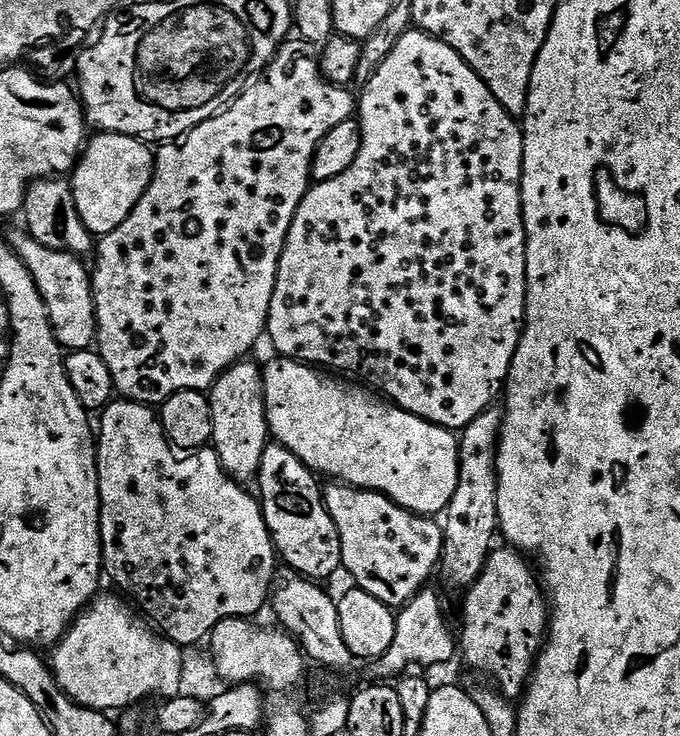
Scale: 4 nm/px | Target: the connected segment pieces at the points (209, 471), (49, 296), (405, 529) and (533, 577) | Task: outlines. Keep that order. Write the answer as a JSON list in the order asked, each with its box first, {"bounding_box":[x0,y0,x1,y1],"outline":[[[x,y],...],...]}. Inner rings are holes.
[{"bounding_box":[96,398,278,646],"outline":[[[123,398],[113,399],[107,408],[99,413],[98,439],[96,442],[96,469],[98,470],[98,486],[100,487],[100,541],[102,542],[102,554],[104,555],[104,572],[121,588],[119,591],[125,597],[134,601],[135,607],[163,635],[181,646],[196,644],[199,640],[207,641],[212,631],[223,622],[223,620],[234,620],[237,618],[252,618],[252,615],[260,607],[267,605],[270,593],[277,579],[276,564],[278,557],[276,547],[272,545],[272,535],[268,533],[268,527],[264,521],[264,510],[255,495],[247,492],[243,483],[237,482],[228,475],[222,462],[218,458],[216,449],[205,446],[193,451],[185,460],[179,460],[175,456],[173,445],[169,444],[168,437],[164,434],[164,427],[160,425],[159,415],[149,405],[138,404],[134,400]]]},{"bounding_box":[10,230,96,352],"outline":[[[20,230],[10,236],[12,249],[20,256],[20,261],[30,270],[38,290],[42,294],[42,302],[48,311],[48,320],[52,329],[56,332],[56,341],[60,347],[68,352],[86,352],[96,343],[96,307],[94,306],[94,294],[92,293],[92,278],[89,269],[84,269],[85,261],[79,256],[72,256],[69,252],[55,252],[46,246],[42,246],[27,231]]]},{"bounding_box":[323,482,444,609],"outline":[[[332,482],[323,493],[324,505],[330,518],[334,518],[342,542],[340,563],[343,571],[352,575],[351,583],[366,594],[374,594],[378,602],[389,608],[403,609],[440,567],[440,556],[444,553],[443,527],[435,519],[406,511],[381,492]]]},{"bounding_box":[458,546,550,698],"outline":[[[511,546],[503,547],[497,547],[488,557],[482,574],[472,583],[472,587],[463,597],[463,600],[465,599],[464,629],[459,629],[458,632],[458,648],[462,653],[462,660],[464,656],[465,662],[474,671],[489,676],[493,680],[491,683],[495,685],[501,696],[520,698],[523,697],[528,687],[528,681],[532,678],[536,657],[540,655],[546,643],[550,601],[529,557]]]}]

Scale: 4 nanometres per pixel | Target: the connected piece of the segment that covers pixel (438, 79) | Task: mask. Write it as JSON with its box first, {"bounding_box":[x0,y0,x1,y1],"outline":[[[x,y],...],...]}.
{"bounding_box":[266,30,526,430],"outline":[[[419,30],[405,34],[402,42],[390,50],[386,62],[378,66],[374,78],[363,85],[361,92],[364,93],[358,96],[358,123],[362,146],[358,150],[358,158],[354,158],[354,166],[338,174],[338,178],[330,178],[321,184],[313,183],[302,198],[280,255],[266,336],[272,339],[281,357],[355,378],[369,389],[383,394],[397,408],[404,408],[431,424],[449,430],[462,430],[474,422],[478,414],[493,407],[495,400],[492,399],[501,395],[526,323],[526,234],[520,201],[520,179],[524,173],[524,133],[521,125],[498,102],[498,98],[490,94],[479,74],[445,40]]]}

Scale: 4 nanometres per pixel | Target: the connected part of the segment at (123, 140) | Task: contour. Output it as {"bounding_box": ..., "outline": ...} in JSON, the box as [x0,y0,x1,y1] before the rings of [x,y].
{"bounding_box":[70,132,155,238],"outline":[[[100,132],[93,140],[91,137],[87,141],[80,159],[76,161],[76,166],[70,173],[70,183],[74,194],[74,206],[78,206],[78,214],[84,225],[92,231],[93,237],[99,238],[118,230],[118,226],[122,226],[122,222],[130,218],[134,206],[138,206],[142,194],[146,194],[150,186],[155,165],[155,151],[145,141],[136,140],[133,136]]]}

